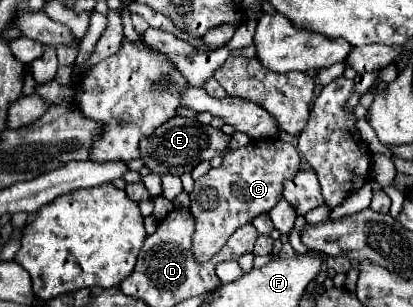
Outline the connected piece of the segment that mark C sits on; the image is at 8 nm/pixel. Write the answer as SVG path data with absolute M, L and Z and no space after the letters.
M279 138L251 140L251 144L227 152L219 168L211 168L205 176L195 180L195 188L189 194L189 212L195 218L193 256L195 262L211 260L229 240L229 236L243 224L249 224L255 216L269 212L279 200L283 180L293 178L301 170L299 152Z

